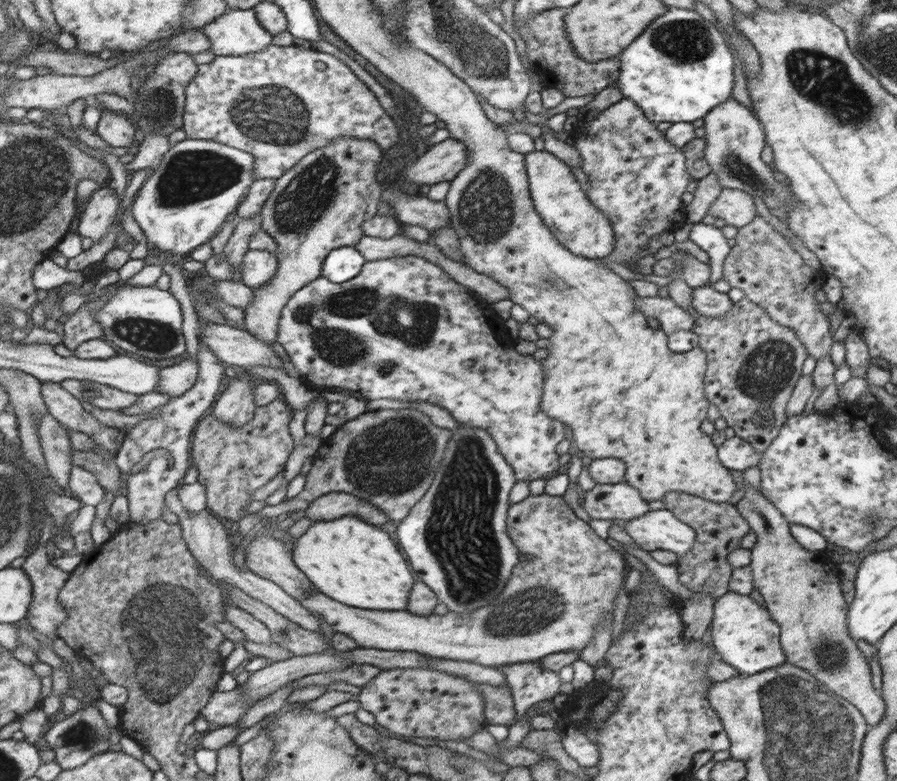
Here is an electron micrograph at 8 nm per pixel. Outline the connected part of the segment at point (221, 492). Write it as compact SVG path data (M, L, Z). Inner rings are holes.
M282 398L274 400L256 410L255 416L245 426L233 426L223 422L214 413L205 415L199 422L192 440L193 462L199 470L197 480L207 487L208 510L219 517L236 523L246 515L245 508L251 504L253 494L269 484L279 472L284 472L287 461L296 447L289 432L294 412Z

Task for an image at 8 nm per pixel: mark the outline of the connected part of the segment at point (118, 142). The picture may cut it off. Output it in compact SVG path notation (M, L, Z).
M104 112L98 122L97 133L111 147L124 147L129 150L131 144L136 144L137 129L127 118L119 116L117 113Z

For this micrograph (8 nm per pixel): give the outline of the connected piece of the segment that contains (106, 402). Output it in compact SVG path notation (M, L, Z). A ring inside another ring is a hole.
M69 379L63 380L61 386L74 394L80 401L88 402L93 407L102 409L121 410L137 404L140 400L138 394L131 394L117 388L98 384L91 380Z

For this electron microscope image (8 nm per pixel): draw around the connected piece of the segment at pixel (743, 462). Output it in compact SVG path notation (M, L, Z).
M737 436L725 439L717 448L717 460L729 470L742 472L746 468L755 467L761 452L755 452L750 443Z

